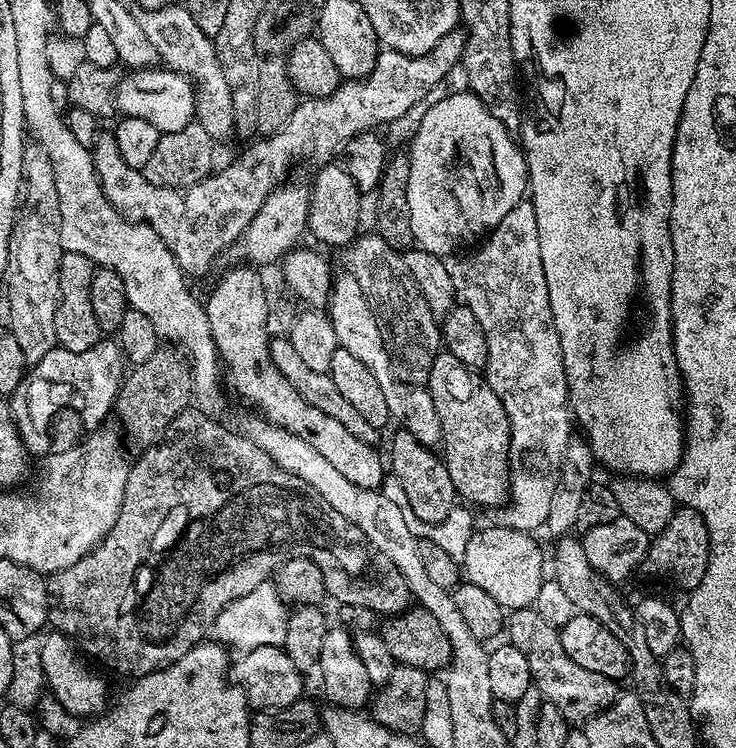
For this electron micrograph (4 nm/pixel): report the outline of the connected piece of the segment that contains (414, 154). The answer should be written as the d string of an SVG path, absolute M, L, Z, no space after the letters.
M469 91L441 97L441 100L433 99L429 103L425 117L410 141L412 152L409 151L406 157L410 164L408 196L414 241L430 254L448 258L455 248L487 236L520 200L525 199L529 186L528 163L519 143L513 133L507 132L502 122L482 106L480 99Z

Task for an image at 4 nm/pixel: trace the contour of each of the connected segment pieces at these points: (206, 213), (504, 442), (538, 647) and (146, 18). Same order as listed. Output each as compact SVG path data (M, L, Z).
M457 26L450 34L440 39L434 50L421 56L407 56L395 52L392 48L384 48L378 54L378 62L374 62L374 70L370 70L368 76L360 80L344 80L338 86L338 90L334 90L334 94L326 98L301 99L296 105L294 114L290 114L288 123L279 132L260 138L264 140L250 145L233 164L226 165L221 172L213 171L198 183L188 184L184 188L163 188L151 184L141 169L131 168L126 166L126 162L122 162L122 153L118 150L115 135L108 130L101 131L95 146L90 150L94 170L100 180L100 189L104 192L105 198L123 216L127 216L133 222L147 222L159 234L162 242L166 242L166 246L174 254L178 266L184 273L189 277L200 276L226 248L231 249L235 245L236 239L244 233L246 226L250 226L254 214L258 214L262 202L266 202L269 194L289 179L288 167L291 166L292 160L300 160L305 156L308 160L320 160L316 162L331 161L335 157L332 155L335 152L337 155L350 137L356 136L359 132L379 129L379 124L387 126L392 120L406 114L410 106L428 100L433 95L431 92L443 85L446 74L450 74L450 70L454 70L454 66L463 61L467 37L463 27Z
M441 351L434 358L434 366L430 366L426 387L430 398L434 398L434 410L438 410L440 438L442 441L442 459L446 470L450 470L450 482L454 482L457 497L469 500L467 503L481 504L484 508L492 508L504 501L508 496L508 446L510 444L510 422L506 418L506 410L502 410L502 402L498 402L498 394L490 390L487 380L477 369L468 368L454 354Z
M536 607L514 609L507 613L506 640L518 650L522 650L526 663L530 666L533 685L541 697L547 703L558 706L558 710L562 710L569 722L587 722L616 701L617 681L606 678L603 674L593 674L591 670L578 666L578 662L574 662L570 654L562 650L560 629L550 626L550 622L545 622Z
M183 3L149 8L139 13L142 31L158 50L161 61L171 71L187 76L196 89L195 119L210 134L213 141L228 140L236 132L234 122L234 98L230 98L230 85L226 82L223 68L215 53L213 37L202 34L198 22L190 18L190 10Z

